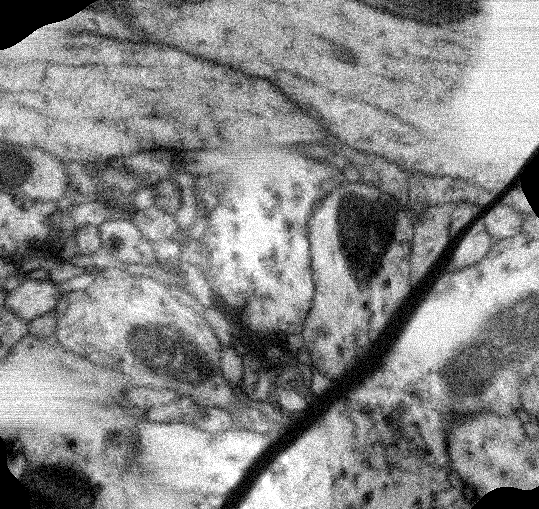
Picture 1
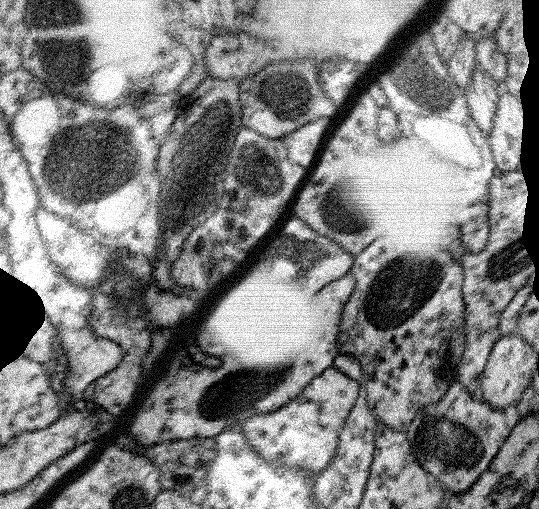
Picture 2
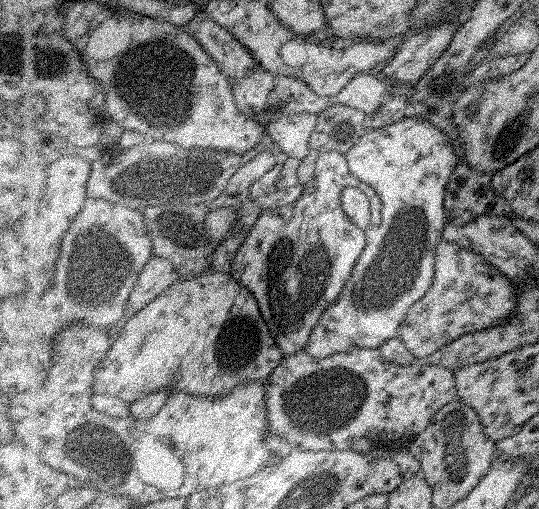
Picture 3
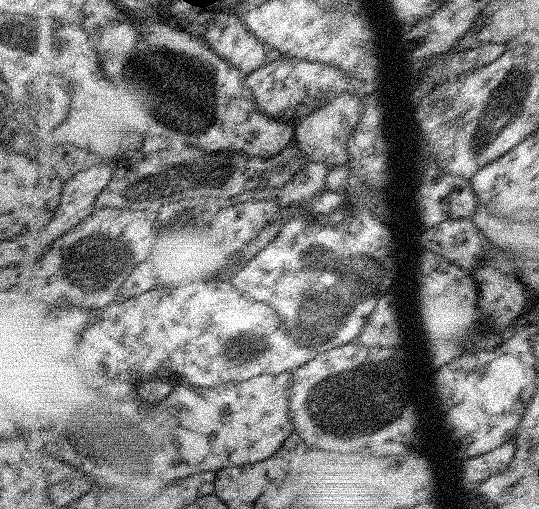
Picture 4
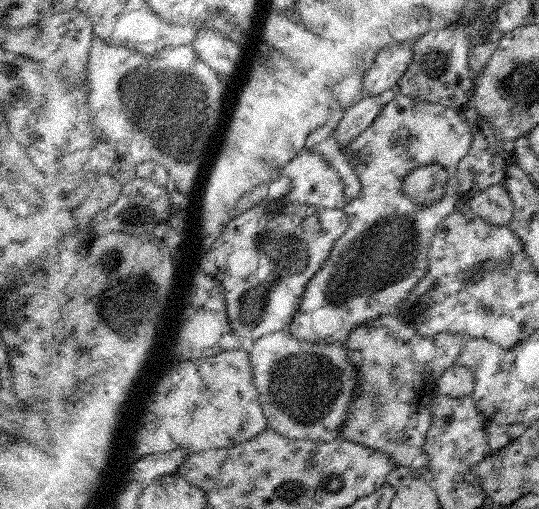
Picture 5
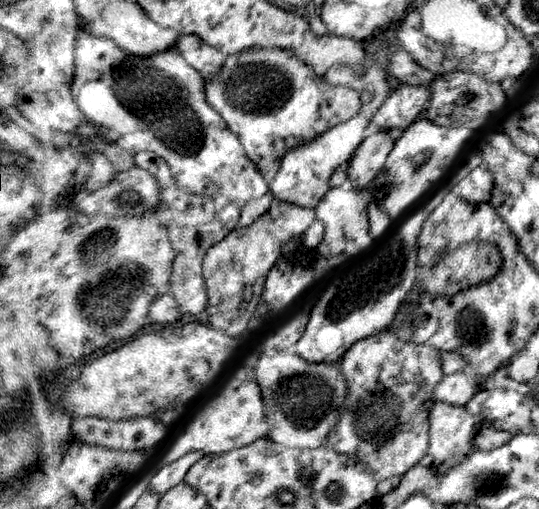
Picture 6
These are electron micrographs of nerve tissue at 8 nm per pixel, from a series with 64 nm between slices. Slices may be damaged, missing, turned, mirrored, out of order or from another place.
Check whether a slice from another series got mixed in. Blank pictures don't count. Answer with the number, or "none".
1

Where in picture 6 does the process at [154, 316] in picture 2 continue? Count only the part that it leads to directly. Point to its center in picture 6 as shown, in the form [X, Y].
[304, 176]

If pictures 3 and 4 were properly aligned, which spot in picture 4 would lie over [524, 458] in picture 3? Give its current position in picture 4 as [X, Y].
[506, 478]

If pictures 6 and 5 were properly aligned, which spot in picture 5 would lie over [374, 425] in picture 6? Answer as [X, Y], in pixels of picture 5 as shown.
[376, 416]

